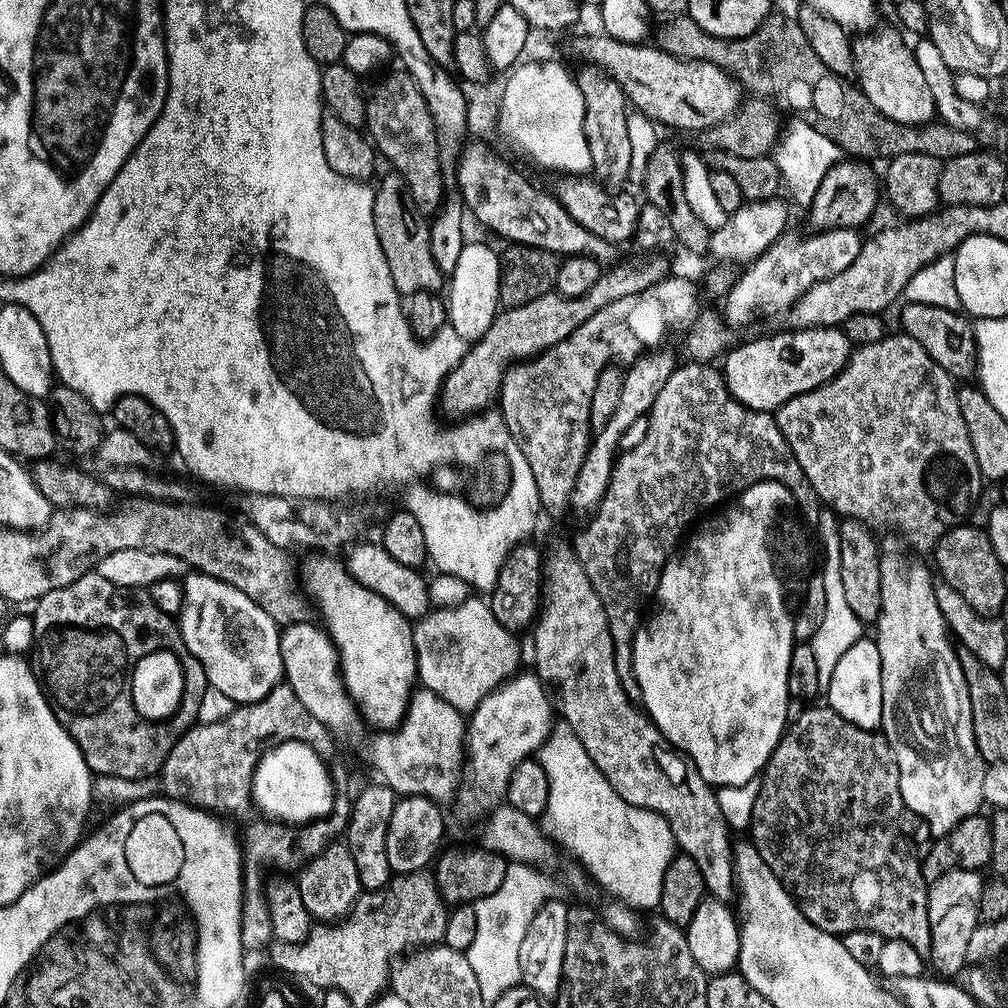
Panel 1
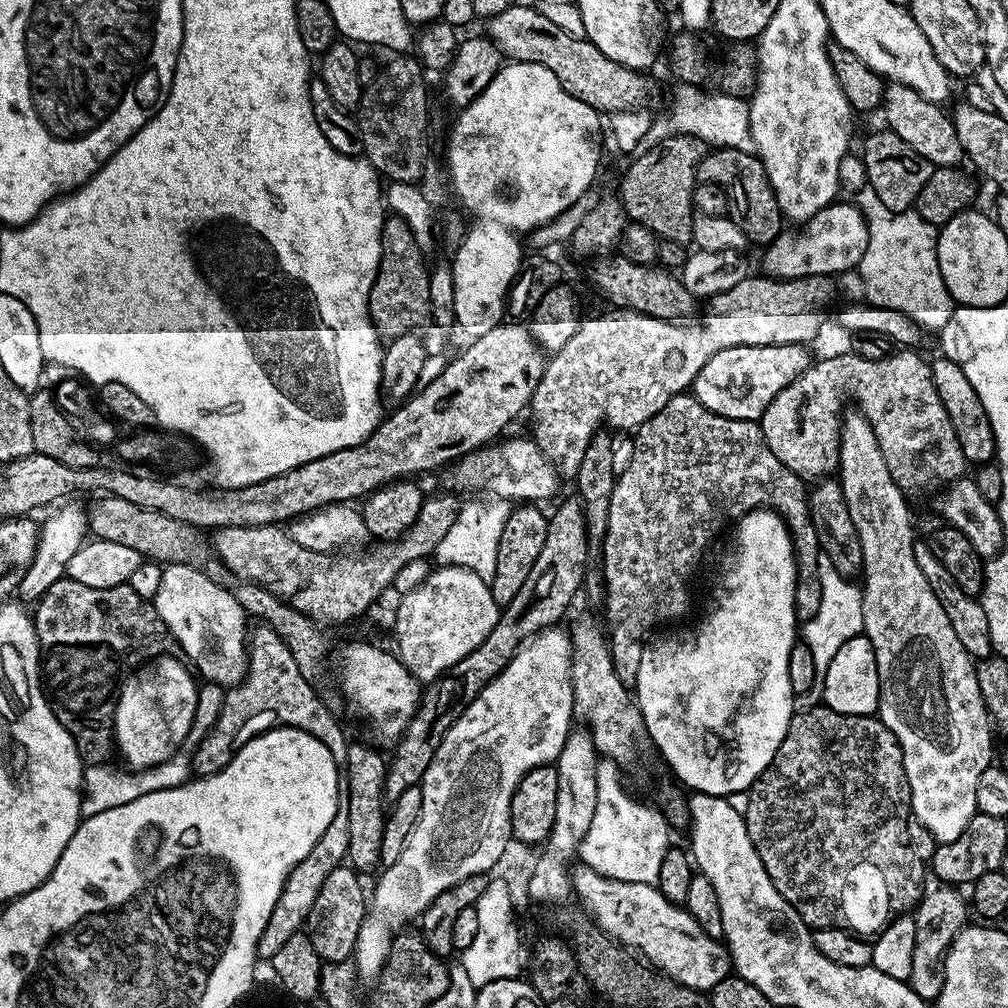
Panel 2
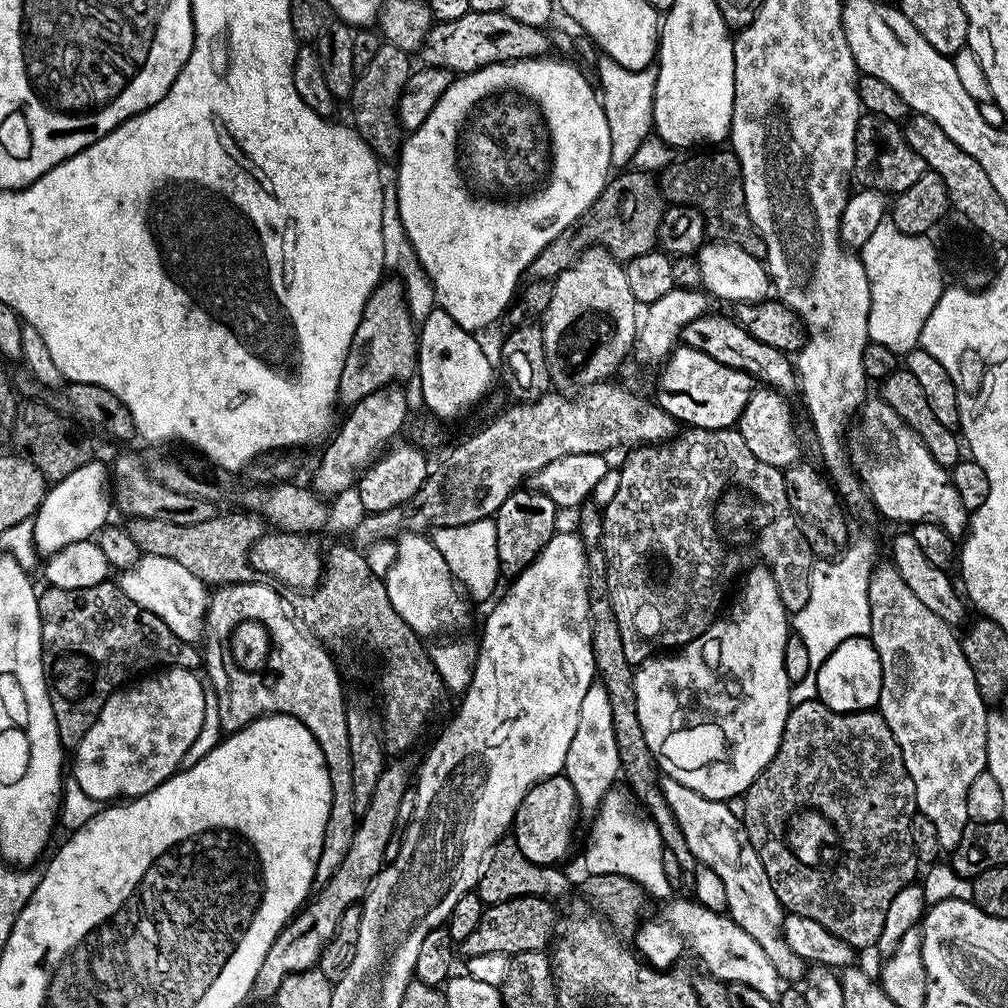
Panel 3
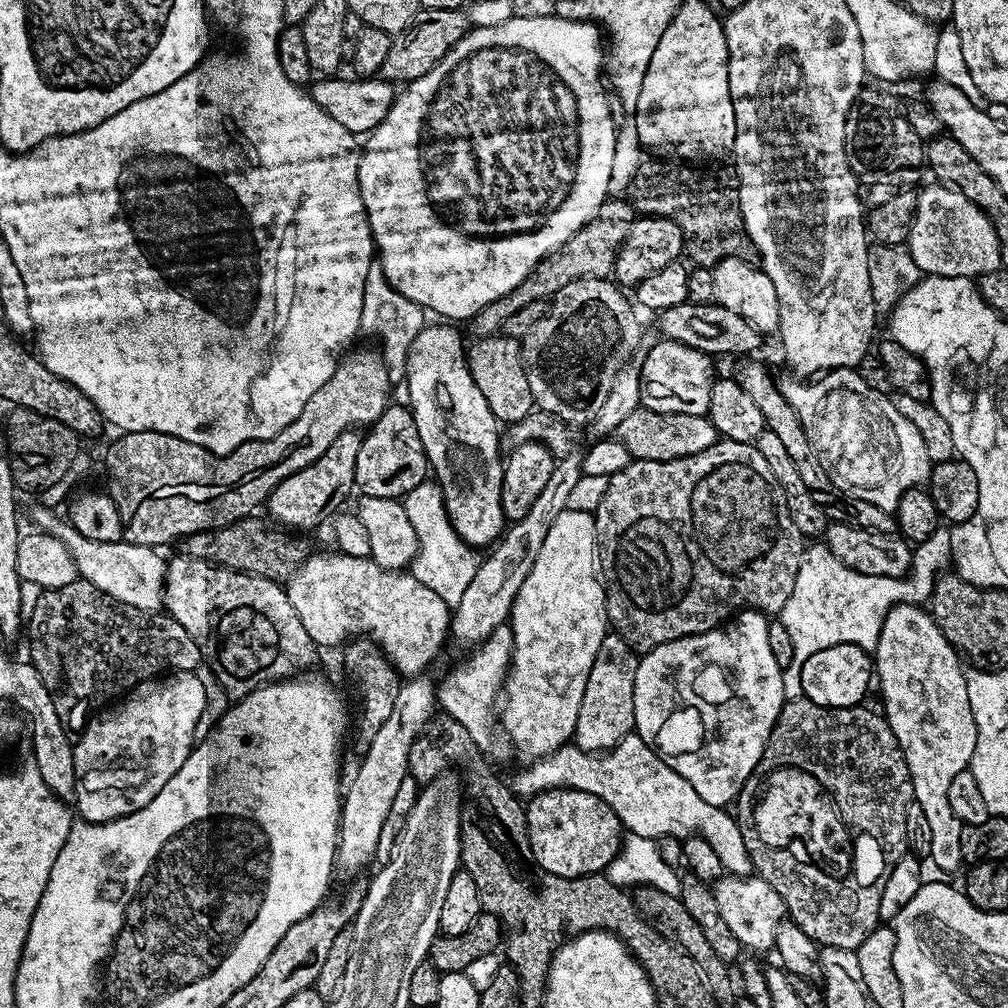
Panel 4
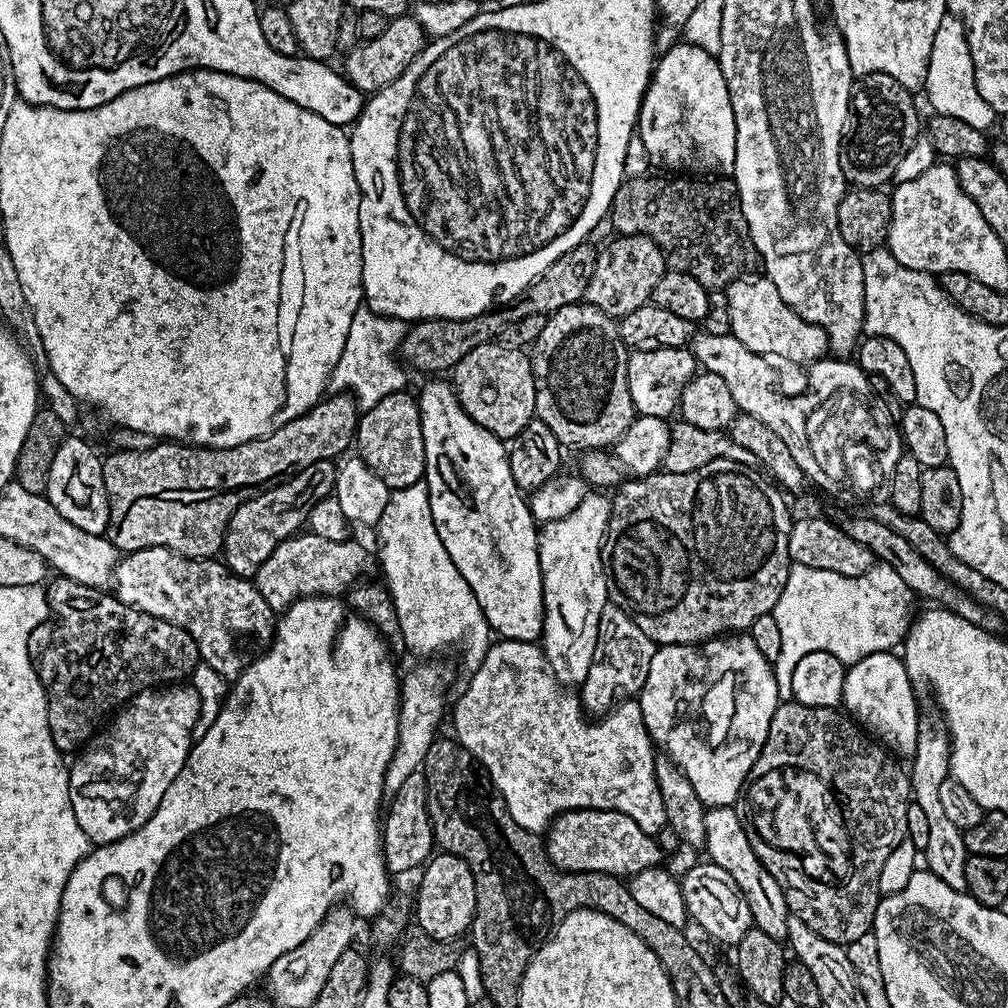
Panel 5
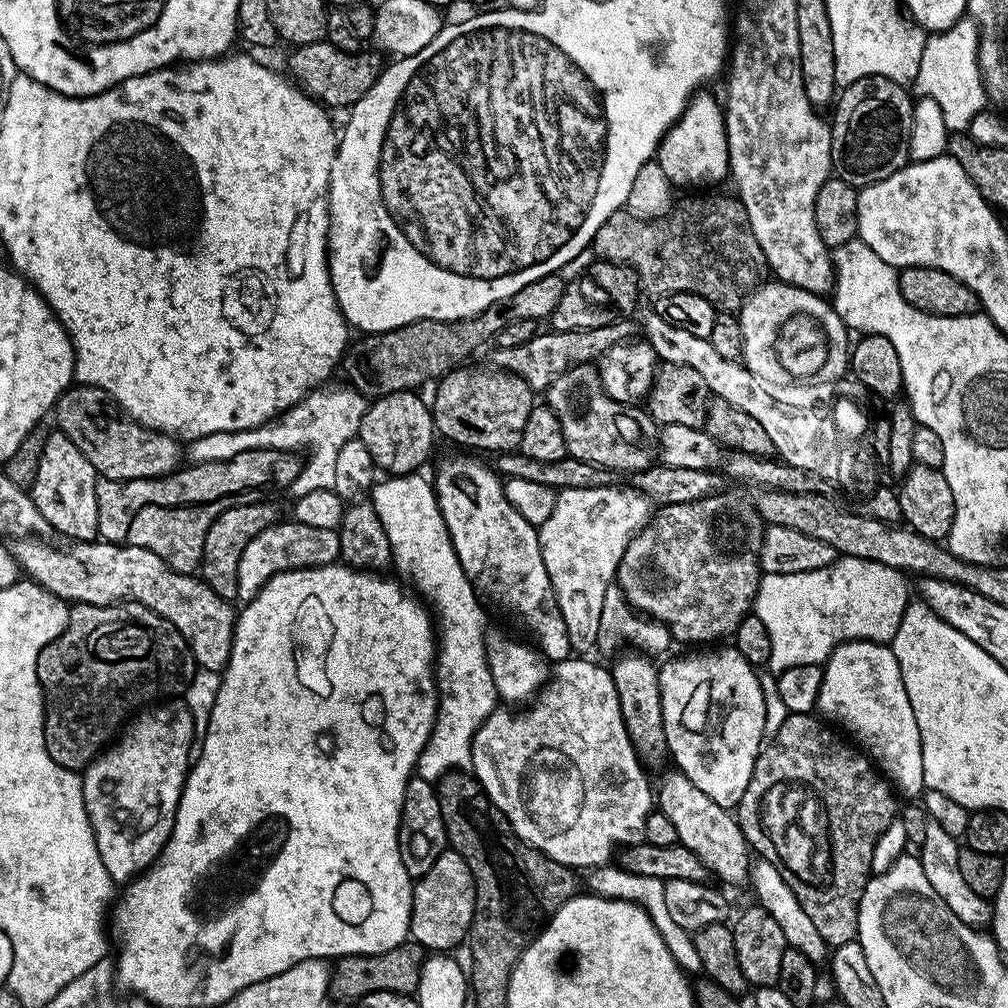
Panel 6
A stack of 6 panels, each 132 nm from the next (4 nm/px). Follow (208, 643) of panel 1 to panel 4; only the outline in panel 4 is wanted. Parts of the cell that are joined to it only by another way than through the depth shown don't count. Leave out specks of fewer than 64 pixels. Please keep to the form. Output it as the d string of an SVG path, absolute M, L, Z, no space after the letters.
M36 506L34 507L35 509L32 512L32 520L37 529L42 532L49 532L50 535L52 535L54 538L58 538L61 540L65 546L68 547L70 550L70 554L74 558L74 562L76 563L76 570L77 573L83 579L89 580L94 586L98 586L98 590L102 590L106 594L110 594L115 600L118 602L122 602L123 604L129 604L130 606L134 606L135 608L139 608L141 612L147 612L149 614L155 613L155 608L157 607L158 609L163 605L164 602L164 585L166 583L166 560L165 557L160 557L159 556L159 551L157 551L156 548L147 548L146 546L138 546L137 544L125 544L123 542L119 544L103 544L102 542L94 542L90 538L82 538L82 534L78 534L78 530L74 530L72 528L72 525L68 523L67 519L63 515L57 514L53 509L50 508L43 508L41 506Z

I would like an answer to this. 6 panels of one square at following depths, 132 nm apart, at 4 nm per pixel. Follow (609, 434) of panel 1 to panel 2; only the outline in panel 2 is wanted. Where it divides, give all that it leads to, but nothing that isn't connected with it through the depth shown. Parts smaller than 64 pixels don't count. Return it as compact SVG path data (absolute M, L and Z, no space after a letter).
M579 499L564 500L548 516L546 542L538 554L538 562L530 569L522 590L514 594L514 602L503 605L500 620L490 634L462 662L450 666L438 679L423 689L420 707L406 726L403 736L396 741L394 751L387 761L388 773L384 776L384 799L391 802L403 792L419 785L426 774L426 766L434 758L446 730L454 726L456 719L478 698L478 694L514 658L525 642L531 641L539 632L555 628L568 612L572 599L581 595L584 574L589 569L588 523L584 517L584 505Z

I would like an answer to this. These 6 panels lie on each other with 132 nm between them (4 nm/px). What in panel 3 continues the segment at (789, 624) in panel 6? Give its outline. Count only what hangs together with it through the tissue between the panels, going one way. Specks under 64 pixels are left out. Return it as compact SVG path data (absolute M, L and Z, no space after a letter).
M864 536L861 540L853 539L839 556L820 558L813 563L810 602L794 613L790 624L795 635L806 642L806 651L814 666L819 666L829 652L842 646L846 638L871 637L872 611L868 591L875 560L876 548L871 538Z

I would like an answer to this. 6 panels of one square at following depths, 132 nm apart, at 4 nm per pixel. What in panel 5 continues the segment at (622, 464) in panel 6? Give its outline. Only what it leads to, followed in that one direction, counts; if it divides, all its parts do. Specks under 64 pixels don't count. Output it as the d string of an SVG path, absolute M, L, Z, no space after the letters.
M567 304L545 319L542 334L538 334L536 343L531 345L530 355L536 387L536 416L550 426L554 438L558 438L565 449L611 449L638 415L632 407L628 385L630 350L620 341L617 321L593 304Z

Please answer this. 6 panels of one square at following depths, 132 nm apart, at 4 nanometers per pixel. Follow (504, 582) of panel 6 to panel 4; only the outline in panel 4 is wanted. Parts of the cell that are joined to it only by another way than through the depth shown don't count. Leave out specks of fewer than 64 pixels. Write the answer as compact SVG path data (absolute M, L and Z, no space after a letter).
M429 323L424 327L409 350L407 403L428 455L431 475L444 493L453 530L469 546L492 546L506 528L502 510L502 428L468 369L463 338L451 323L436 323L440 324Z

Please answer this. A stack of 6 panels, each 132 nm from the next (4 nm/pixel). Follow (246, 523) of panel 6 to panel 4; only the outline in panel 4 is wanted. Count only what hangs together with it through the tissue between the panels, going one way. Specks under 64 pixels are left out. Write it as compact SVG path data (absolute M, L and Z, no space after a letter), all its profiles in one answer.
M356 430L338 434L338 438L334 438L334 443L330 445L330 450L322 454L322 458L298 470L298 474L290 474L290 478L278 482L266 501L266 509L273 516L271 519L277 525L300 534L308 534L304 532L318 527L329 515L328 520L340 508L339 504L356 488L354 466L358 466L361 439L361 433Z

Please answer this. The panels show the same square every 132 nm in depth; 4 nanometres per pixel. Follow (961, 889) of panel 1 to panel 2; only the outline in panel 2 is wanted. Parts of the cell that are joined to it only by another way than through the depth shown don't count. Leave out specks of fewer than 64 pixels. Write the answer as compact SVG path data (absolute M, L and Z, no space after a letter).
M936 886L936 889L925 891L920 903L914 909L917 933L915 935L913 969L907 983L912 985L917 996L925 1002L934 1002L942 994L944 981L944 958L952 943L969 923L970 904L967 899L959 896L957 889L952 886Z

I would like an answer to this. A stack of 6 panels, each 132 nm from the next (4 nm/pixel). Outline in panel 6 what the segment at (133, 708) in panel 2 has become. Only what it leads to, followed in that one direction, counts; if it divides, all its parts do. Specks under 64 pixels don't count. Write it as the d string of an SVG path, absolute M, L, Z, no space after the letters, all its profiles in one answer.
M160 702L141 711L123 732L115 741L116 748L105 747L82 772L84 805L88 820L92 823L98 854L102 854L102 866L106 866L106 870L116 882L128 882L139 876L160 855L172 833L176 821L176 801L180 789L184 787L184 779L188 776L190 767L190 742L194 734L194 722L190 718L187 704Z

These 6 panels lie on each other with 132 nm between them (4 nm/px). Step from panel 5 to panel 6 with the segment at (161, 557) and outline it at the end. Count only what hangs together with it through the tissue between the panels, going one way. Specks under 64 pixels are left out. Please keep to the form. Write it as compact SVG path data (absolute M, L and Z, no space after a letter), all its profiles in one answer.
M20 538L11 545L12 557L16 559L20 565L20 571L27 579L33 580L35 584L41 584L46 591L54 594L58 599L65 602L75 602L77 604L102 604L105 606L115 605L117 602L135 602L144 605L151 612L156 612L162 618L166 618L174 625L182 634L182 638L186 638L186 642L190 646L192 656L195 658L197 665L206 670L214 670L223 673L224 667L228 665L230 658L230 650L232 649L232 635L236 629L237 609L233 607L229 601L222 599L218 594L214 594L214 590L210 590L210 586L206 586L204 581L195 575L186 572L176 572L166 562L162 562L162 558L158 558L158 554L154 554L145 548L135 548L129 544L109 544L107 542L72 542L67 545L69 548L55 548L52 544L47 544L44 538Z

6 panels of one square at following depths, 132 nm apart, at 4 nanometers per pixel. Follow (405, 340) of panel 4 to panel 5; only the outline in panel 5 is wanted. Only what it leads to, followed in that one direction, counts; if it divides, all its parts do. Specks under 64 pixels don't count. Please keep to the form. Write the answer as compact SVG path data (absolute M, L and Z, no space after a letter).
M362 304L351 319L342 354L329 376L329 391L334 394L349 392L355 398L357 407L364 412L373 409L390 394L403 391L407 387L407 371L399 363L397 352L408 329L407 321L380 316L372 308Z

